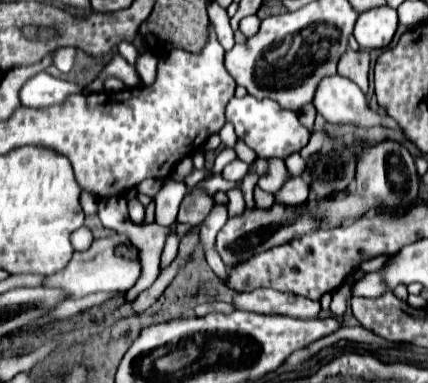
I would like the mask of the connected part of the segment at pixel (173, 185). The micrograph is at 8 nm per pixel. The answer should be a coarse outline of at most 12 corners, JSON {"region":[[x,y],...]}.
{"region":[[166,181],[156,195],[156,223],[176,221],[186,183]]}

